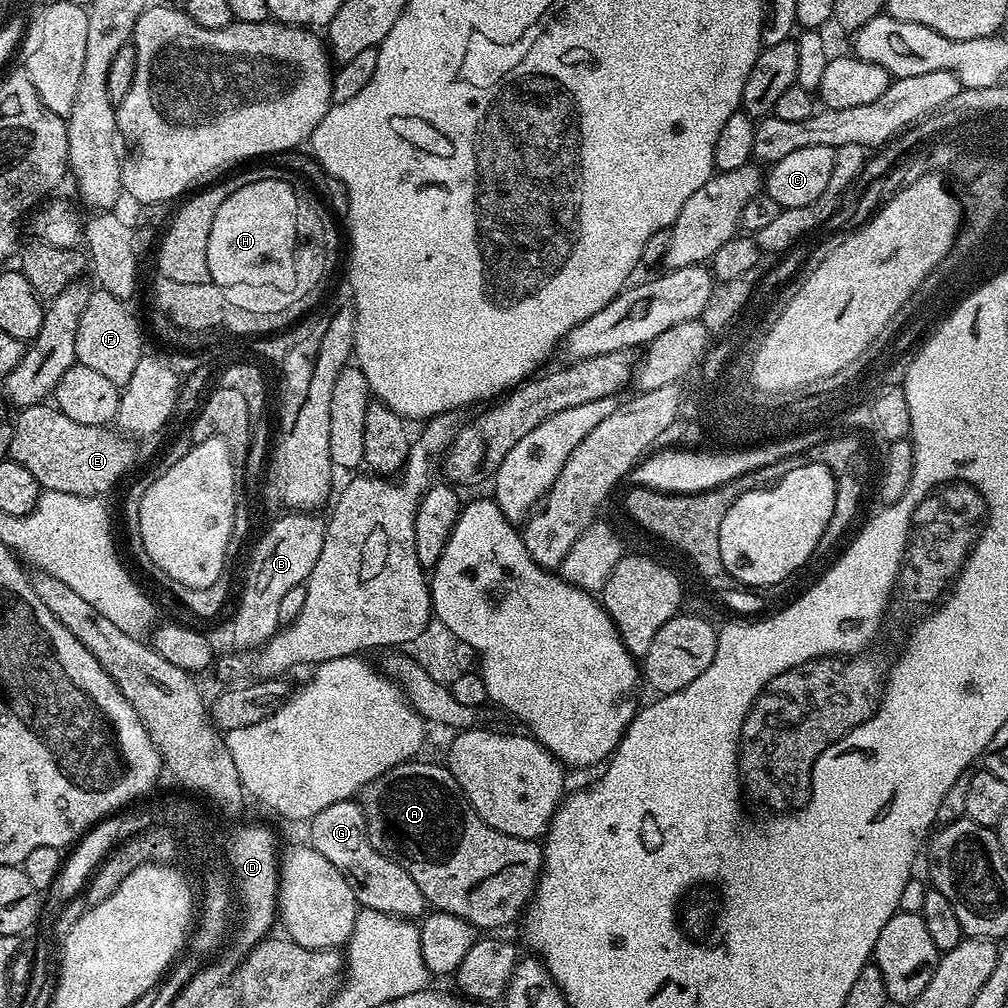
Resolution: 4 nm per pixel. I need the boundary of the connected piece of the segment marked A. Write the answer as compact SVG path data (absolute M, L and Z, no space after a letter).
M413 758L406 764L399 764L388 771L387 776L368 784L362 790L362 807L365 816L368 817L368 840L378 851L401 864L406 870L406 874L410 874L410 878L414 878L414 882L418 886L418 890L422 890L425 901L435 911L445 912L446 914L454 914L458 918L462 918L466 922L470 922L473 928L483 930L483 928L504 928L507 924L512 924L521 919L522 913L532 898L532 893L536 890L536 881L540 879L540 869L544 867L544 849L535 840L523 840L522 838L514 838L510 834L501 834L498 830L494 830L494 826L490 826L476 813L468 804L468 799L460 793L458 782L450 774L450 770L443 763L440 764L423 764L423 759Z

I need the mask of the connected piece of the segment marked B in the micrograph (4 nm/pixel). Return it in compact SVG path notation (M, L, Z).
M309 512L306 517L288 517L288 520L280 521L276 528L272 527L266 537L256 540L256 549L252 552L252 561L248 564L248 577L244 580L244 593L240 596L240 605L236 608L236 617L232 620L232 640L240 650L259 648L275 634L281 627L280 611L282 610L282 598L294 586L304 584L307 581L310 570L314 570L314 562L318 562L318 554L322 554L322 542L324 541L325 517L316 512Z

